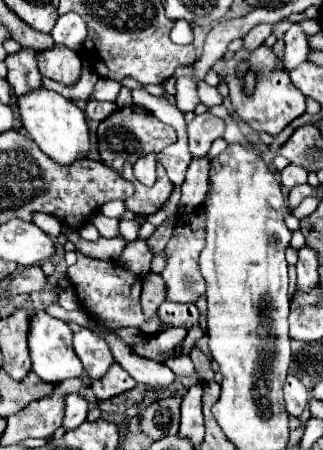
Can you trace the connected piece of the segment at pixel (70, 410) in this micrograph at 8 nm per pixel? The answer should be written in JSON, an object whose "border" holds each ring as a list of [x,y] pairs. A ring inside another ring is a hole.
{"border":[[[75,395],[75,399],[67,399],[67,407],[65,407],[65,419],[63,419],[63,427],[75,429],[79,427],[87,417],[87,401],[83,395]]]}

